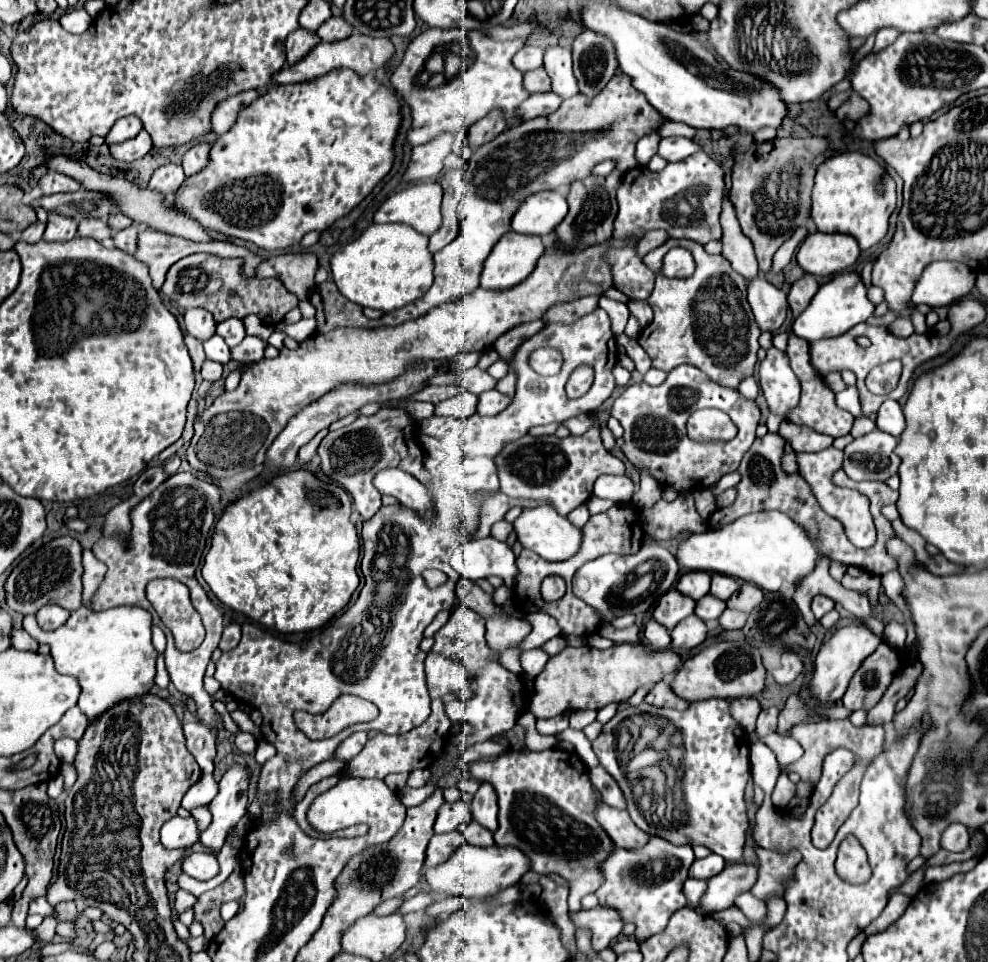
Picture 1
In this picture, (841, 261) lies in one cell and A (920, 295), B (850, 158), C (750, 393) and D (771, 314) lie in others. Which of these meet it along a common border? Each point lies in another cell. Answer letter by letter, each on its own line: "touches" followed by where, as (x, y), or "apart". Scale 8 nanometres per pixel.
A: apart
B: touches (843, 233)
C: apart
D: apart

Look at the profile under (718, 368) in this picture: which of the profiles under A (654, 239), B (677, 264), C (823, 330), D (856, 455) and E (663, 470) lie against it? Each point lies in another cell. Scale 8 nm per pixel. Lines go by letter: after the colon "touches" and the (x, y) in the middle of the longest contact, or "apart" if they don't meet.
A: touches (654, 247)
B: touches (678, 277)
C: apart
D: apart
E: touches (704, 374)

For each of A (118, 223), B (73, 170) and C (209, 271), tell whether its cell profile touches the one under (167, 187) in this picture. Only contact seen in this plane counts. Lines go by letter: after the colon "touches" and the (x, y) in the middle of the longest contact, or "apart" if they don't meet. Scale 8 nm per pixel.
A: apart
B: touches (158, 192)
C: apart

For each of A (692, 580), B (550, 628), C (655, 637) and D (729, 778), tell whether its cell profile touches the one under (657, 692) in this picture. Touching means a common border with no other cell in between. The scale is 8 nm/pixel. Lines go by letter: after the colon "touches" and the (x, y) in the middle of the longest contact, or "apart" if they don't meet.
A: apart
B: apart
C: apart
D: touches (667, 706)

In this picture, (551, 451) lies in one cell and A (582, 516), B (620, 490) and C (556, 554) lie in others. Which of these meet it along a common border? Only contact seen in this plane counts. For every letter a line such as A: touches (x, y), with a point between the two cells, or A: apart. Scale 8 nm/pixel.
A: touches (575, 508)
B: touches (601, 476)
C: touches (558, 511)

